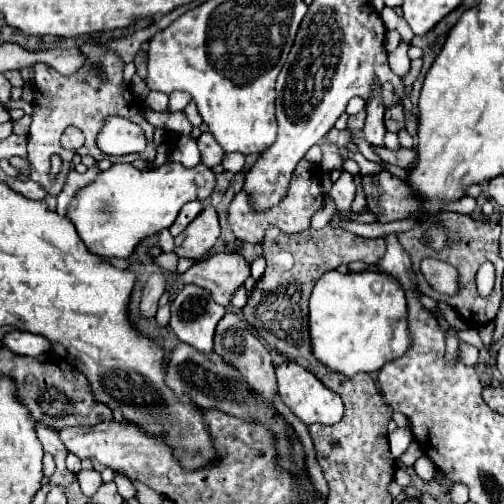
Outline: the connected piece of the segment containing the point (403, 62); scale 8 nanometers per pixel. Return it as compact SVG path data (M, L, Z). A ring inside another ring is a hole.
M400 41L396 50L388 55L388 63L391 70L400 77L405 75L410 68L409 47L410 45Z

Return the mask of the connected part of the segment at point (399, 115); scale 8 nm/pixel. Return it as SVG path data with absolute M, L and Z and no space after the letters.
M397 104L395 108L387 108L385 110L385 126L389 132L401 132L405 128L405 114L403 114L403 106Z

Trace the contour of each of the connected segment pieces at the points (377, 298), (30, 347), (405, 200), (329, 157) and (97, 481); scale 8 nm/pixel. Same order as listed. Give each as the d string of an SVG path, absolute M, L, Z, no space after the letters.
M327 272L313 288L309 326L315 358L345 376L377 372L383 364L403 356L411 346L405 292L399 280L381 272Z
M13 330L3 336L3 346L15 352L17 356L39 356L43 352L49 352L49 342L43 336L31 334L31 332L21 332Z
M387 170L379 176L363 176L363 188L367 194L369 212L377 214L383 224L409 218L415 214L415 208L419 208L419 202L411 196L411 188Z
M321 142L321 152L323 152L323 160L321 160L323 172L327 172L327 174L331 174L333 170L343 172L343 156L335 144Z
M81 470L81 472L77 474L77 478L79 478L79 484L81 484L81 490L83 490L87 496L93 496L93 494L99 490L99 486L103 484L101 474L99 474L97 470Z

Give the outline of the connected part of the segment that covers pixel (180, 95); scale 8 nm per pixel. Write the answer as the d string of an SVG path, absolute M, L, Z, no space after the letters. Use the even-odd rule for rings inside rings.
M173 92L173 94L169 94L169 108L171 108L171 112L183 110L189 102L191 102L191 94L185 94L185 92Z

